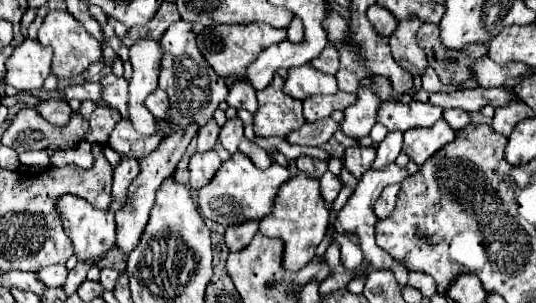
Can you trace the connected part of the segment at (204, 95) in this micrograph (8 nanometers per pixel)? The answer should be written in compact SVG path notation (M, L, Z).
M184 20L174 22L162 36L164 46L164 58L162 58L162 72L160 72L160 88L168 92L170 100L170 112L166 116L166 122L170 130L176 128L186 130L190 124L196 124L202 128L216 112L218 104L226 98L228 88L224 84L224 78L218 78L214 70L206 64L202 54L196 48L196 36L190 32L190 24Z

